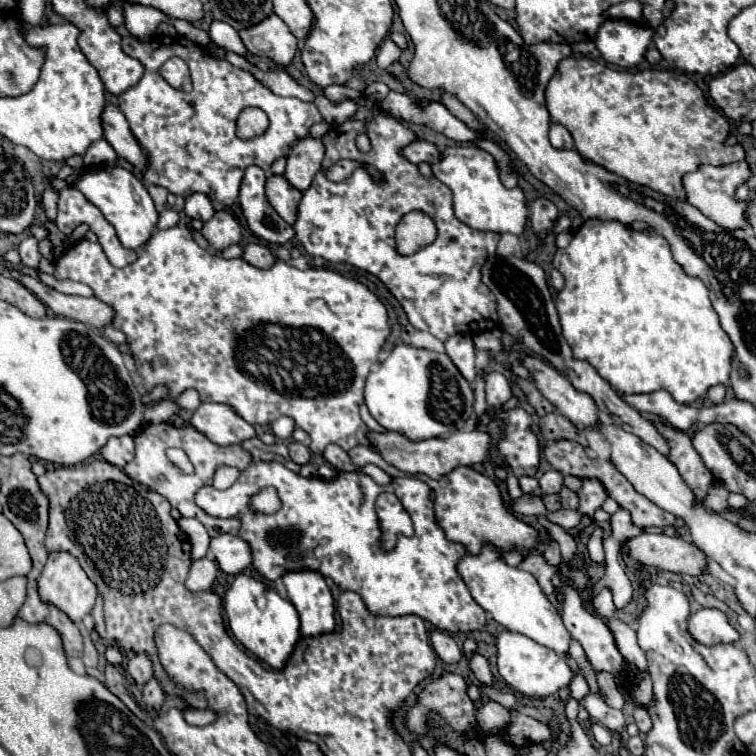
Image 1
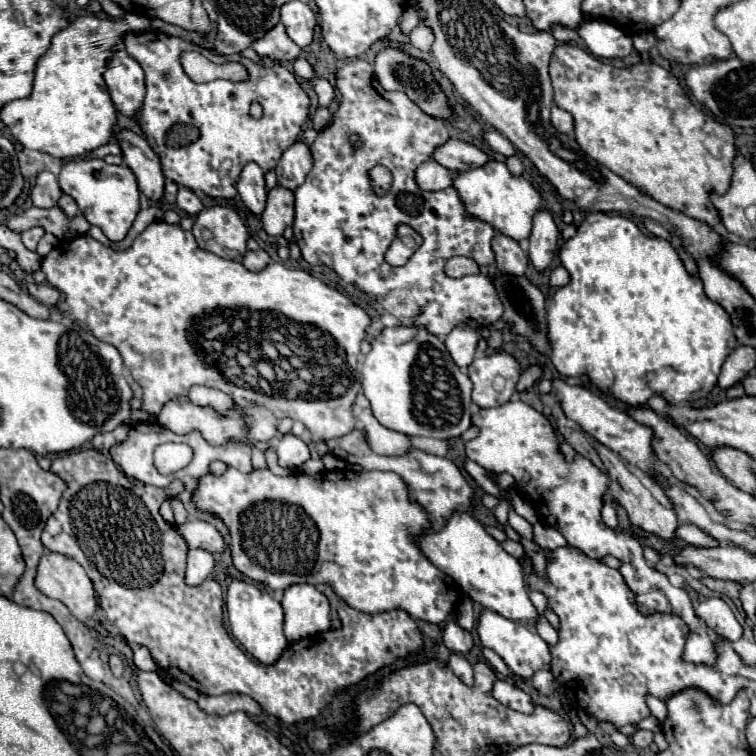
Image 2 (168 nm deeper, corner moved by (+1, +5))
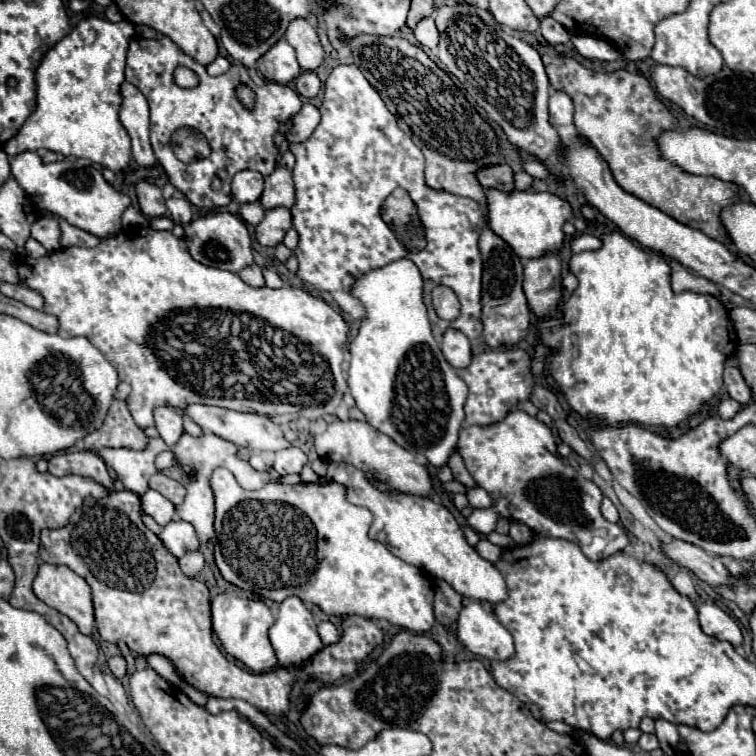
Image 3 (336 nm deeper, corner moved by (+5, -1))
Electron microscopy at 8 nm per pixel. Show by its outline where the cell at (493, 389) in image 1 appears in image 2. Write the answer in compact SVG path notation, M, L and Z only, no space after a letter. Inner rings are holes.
M493 352L477 356L467 370L473 382L473 402L479 408L495 408L511 400L521 366L507 352Z

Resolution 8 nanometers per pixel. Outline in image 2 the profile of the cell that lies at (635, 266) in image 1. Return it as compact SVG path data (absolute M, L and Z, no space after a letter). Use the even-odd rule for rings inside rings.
M591 212L585 216L585 220L579 224L577 234L567 240L561 246L561 262L567 268L567 272L571 274L571 282L563 288L559 288L551 298L549 298L549 306L547 306L547 338L551 340L551 362L553 366L559 370L559 374L569 376L569 378L581 378L587 374L589 384L595 386L599 392L607 392L611 394L615 400L627 404L629 408L637 408L647 404L647 400L651 396L661 396L663 400L667 400L669 404L679 404L679 402L693 402L699 398L705 398L717 384L721 366L725 362L725 358L737 348L737 340L733 334L733 324L727 316L727 312L711 302L705 292L703 292L703 284L701 278L691 276L683 262L679 260L677 252L673 250L673 246L663 240L663 238L655 238L655 236L645 236L629 218L621 218L621 216L609 216L603 212Z

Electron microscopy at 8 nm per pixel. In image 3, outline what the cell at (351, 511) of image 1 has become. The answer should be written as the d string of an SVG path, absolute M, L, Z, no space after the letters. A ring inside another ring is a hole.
M217 468L211 476L211 488L217 500L215 562L227 582L275 602L283 602L287 596L299 596L301 600L315 602L325 614L357 614L363 618L389 620L413 632L427 632L433 628L433 582L425 578L419 568L391 554L385 544L369 538L371 514L347 500L345 486L337 482L311 486L305 486L305 482L295 486L269 482L265 488L249 492L237 484L229 470Z

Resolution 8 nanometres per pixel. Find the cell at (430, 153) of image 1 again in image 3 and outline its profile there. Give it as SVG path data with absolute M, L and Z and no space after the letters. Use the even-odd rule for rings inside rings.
M493 164L477 170L477 180L481 186L493 186L501 190L513 190L513 170L507 164Z

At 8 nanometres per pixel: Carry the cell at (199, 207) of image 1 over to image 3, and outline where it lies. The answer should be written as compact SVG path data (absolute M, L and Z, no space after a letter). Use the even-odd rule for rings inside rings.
M173 196L167 200L167 210L169 210L169 216L177 222L177 224L187 224L191 222L191 204L189 200L185 200L183 196Z

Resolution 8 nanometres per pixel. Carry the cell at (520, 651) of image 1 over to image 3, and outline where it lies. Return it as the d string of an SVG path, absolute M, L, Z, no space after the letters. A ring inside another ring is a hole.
M471 602L461 610L459 622L457 622L457 638L461 644L465 644L473 654L483 656L487 660L509 660L515 652L513 636L507 632L507 628L497 620L495 611L487 610L481 602Z

